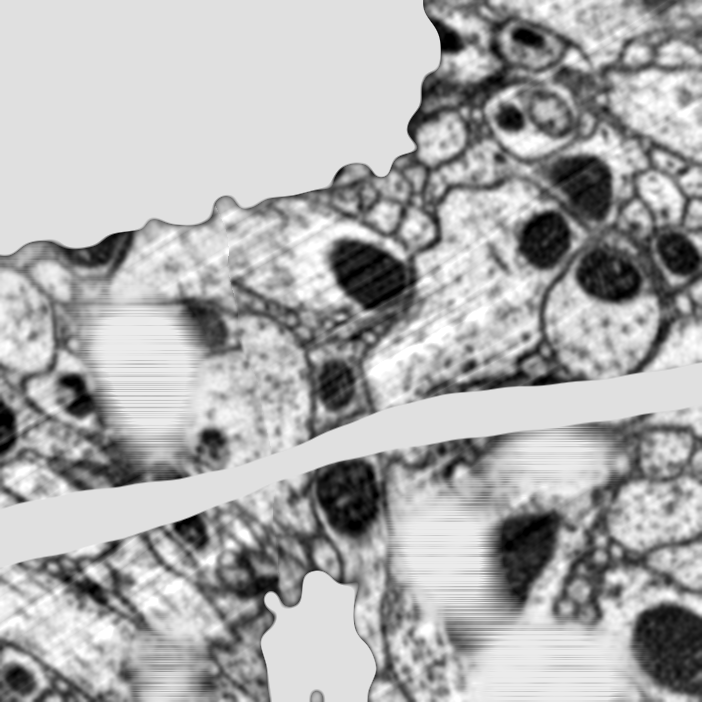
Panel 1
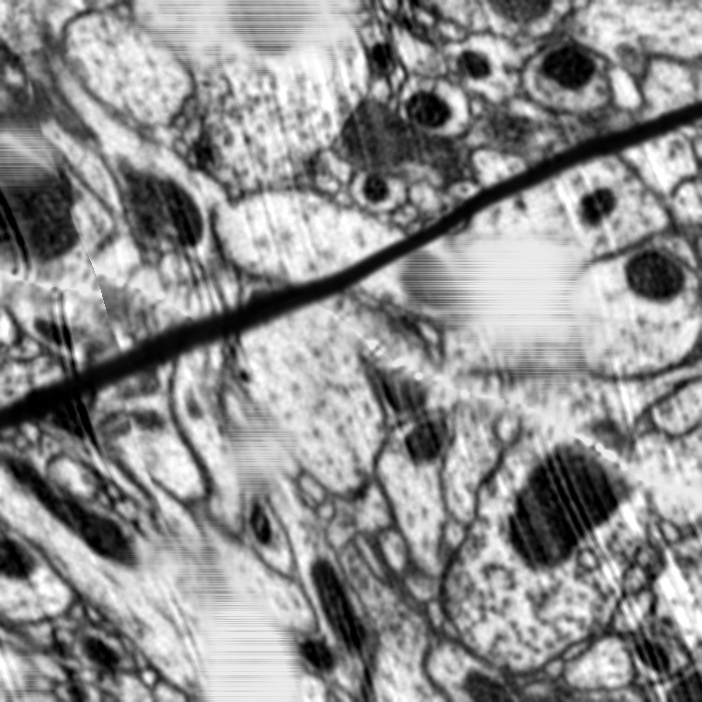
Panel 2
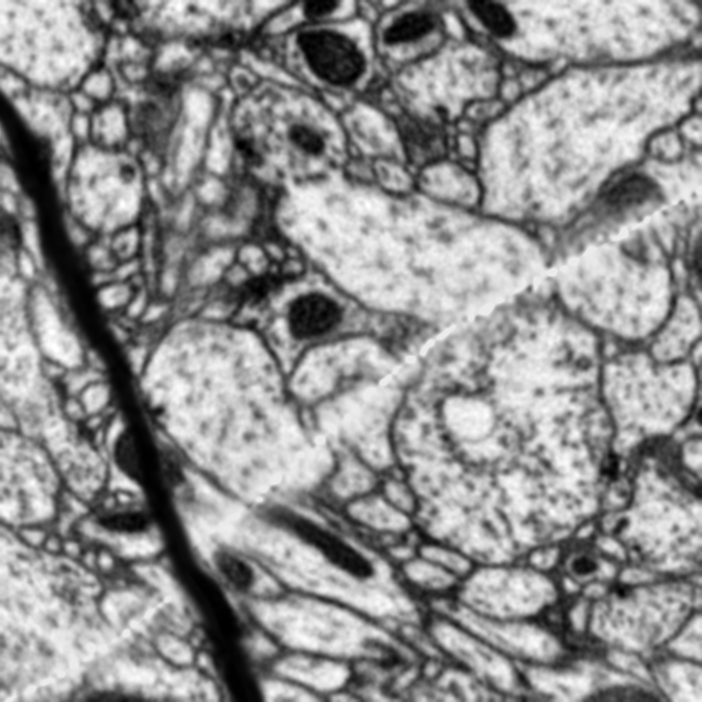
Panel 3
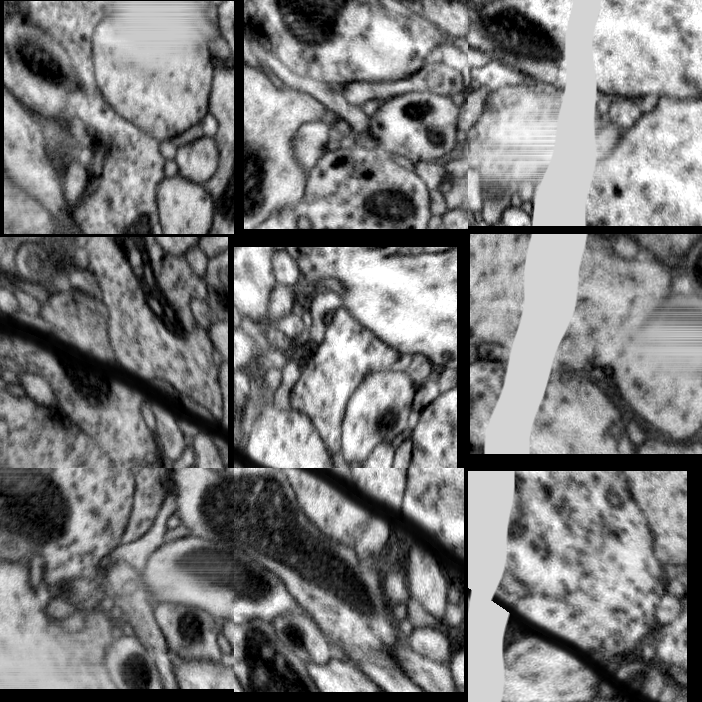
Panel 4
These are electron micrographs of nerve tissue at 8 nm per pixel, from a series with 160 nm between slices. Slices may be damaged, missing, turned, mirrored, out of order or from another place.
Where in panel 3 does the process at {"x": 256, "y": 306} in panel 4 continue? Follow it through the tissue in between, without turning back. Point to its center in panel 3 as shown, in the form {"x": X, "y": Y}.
{"x": 224, "y": 139}

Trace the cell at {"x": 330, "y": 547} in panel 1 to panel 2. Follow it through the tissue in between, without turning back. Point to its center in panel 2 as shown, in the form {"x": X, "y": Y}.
{"x": 394, "y": 549}

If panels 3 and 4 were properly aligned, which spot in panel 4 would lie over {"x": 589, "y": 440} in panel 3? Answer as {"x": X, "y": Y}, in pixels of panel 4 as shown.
{"x": 641, "y": 552}

